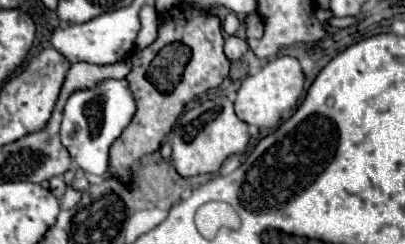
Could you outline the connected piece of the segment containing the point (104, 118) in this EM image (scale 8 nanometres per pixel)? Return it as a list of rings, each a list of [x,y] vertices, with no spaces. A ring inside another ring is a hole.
[[[107,78],[99,82],[95,88],[77,90],[69,96],[63,110],[61,142],[81,170],[85,170],[87,174],[105,176],[109,172],[109,148],[131,122],[133,114],[135,102],[132,93],[129,92],[127,80]]]

